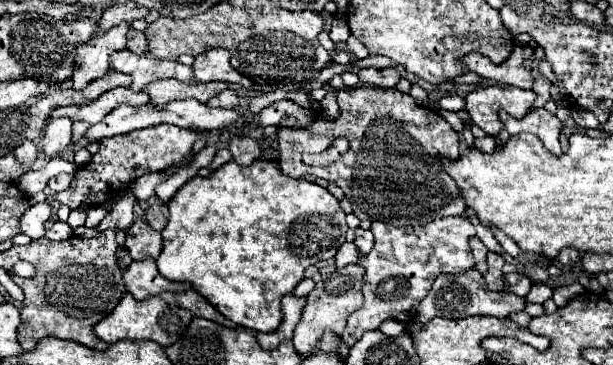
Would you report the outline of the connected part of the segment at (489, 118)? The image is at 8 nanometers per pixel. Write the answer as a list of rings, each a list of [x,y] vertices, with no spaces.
[[[487,86],[475,88],[473,92],[467,94],[465,100],[467,100],[465,110],[471,116],[471,122],[477,124],[487,134],[495,136],[503,128],[501,120],[497,118],[497,110],[505,110],[515,118],[521,118],[531,110],[535,102],[535,92],[523,88]]]

